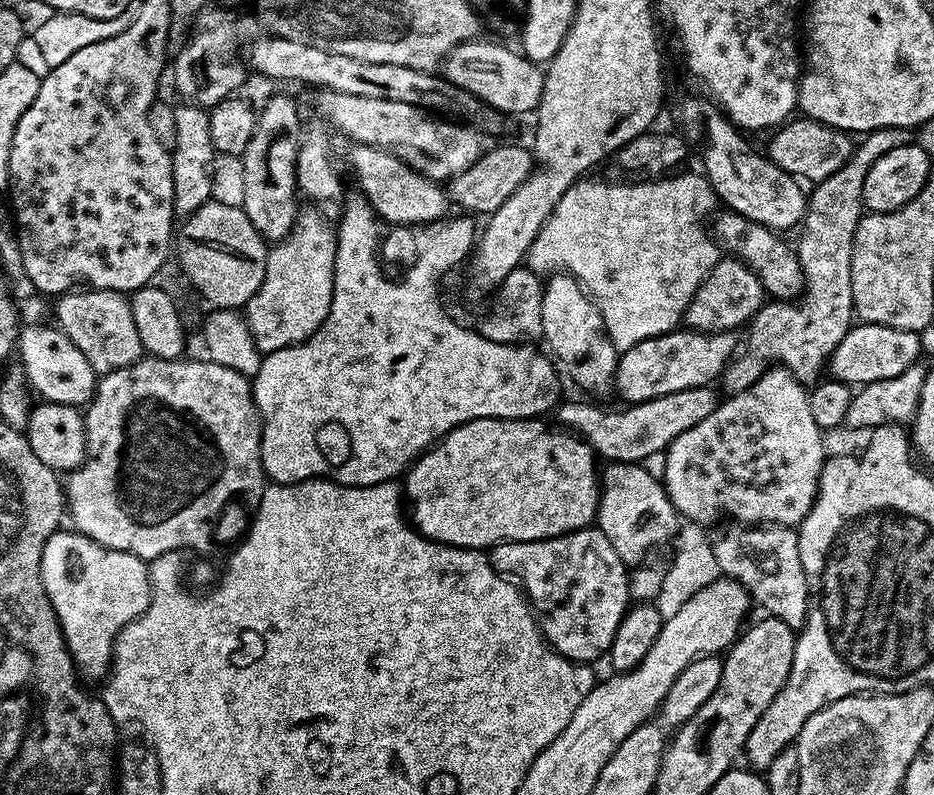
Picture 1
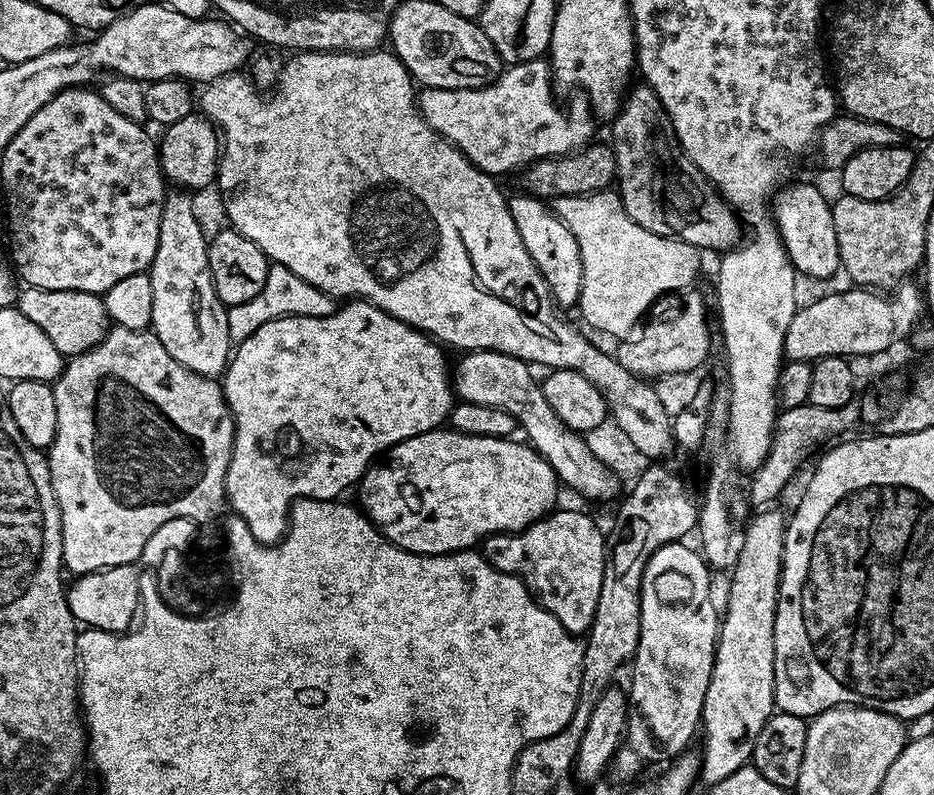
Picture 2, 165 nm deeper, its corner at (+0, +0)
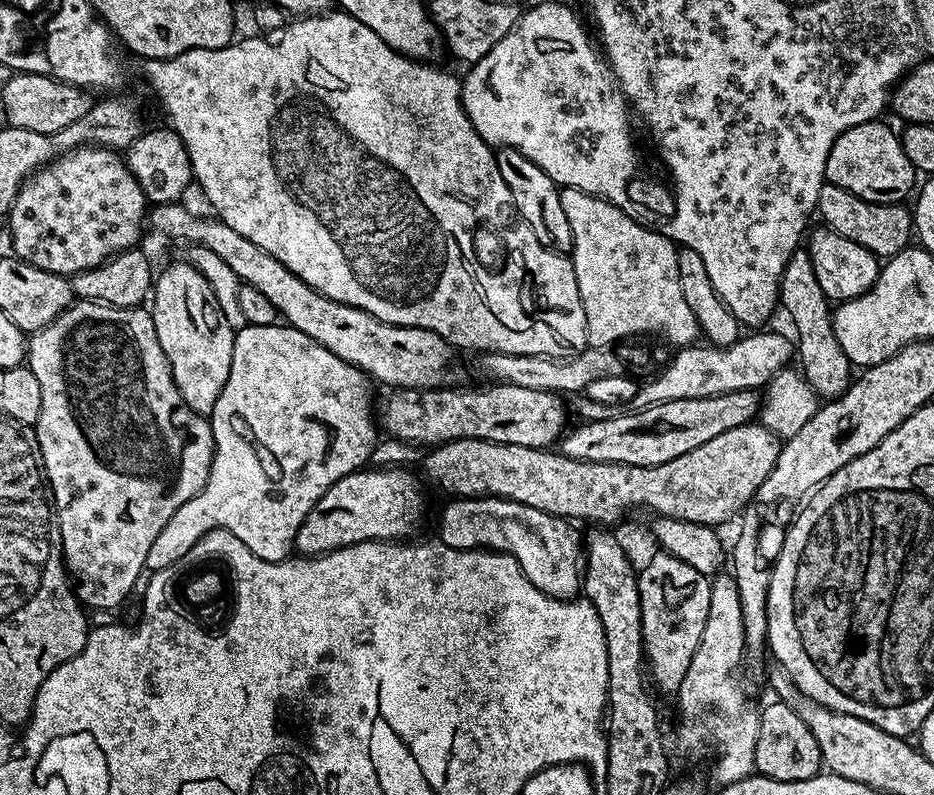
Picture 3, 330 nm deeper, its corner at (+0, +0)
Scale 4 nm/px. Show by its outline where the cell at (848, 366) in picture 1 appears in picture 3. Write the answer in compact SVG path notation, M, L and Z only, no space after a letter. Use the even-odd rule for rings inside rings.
M755 390L731 391L730 394L707 396L706 398L674 399L672 402L652 404L648 408L627 411L626 416L608 414L605 420L588 420L577 428L569 427L558 441L558 451L566 458L578 458L582 462L618 462L626 465L661 465L697 446L702 446L718 434L753 423L762 407L761 395Z

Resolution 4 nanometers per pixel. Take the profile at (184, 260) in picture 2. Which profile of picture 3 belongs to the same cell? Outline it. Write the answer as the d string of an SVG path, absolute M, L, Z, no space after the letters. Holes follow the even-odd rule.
M187 262L168 264L161 272L159 269L155 273L154 287L150 293L150 311L154 318L154 330L158 330L158 342L162 342L162 354L166 354L170 362L178 394L186 406L190 406L190 410L207 417L218 402L218 394L222 394L222 386L226 386L226 378L230 378L230 358L234 354L236 332L227 325L206 278Z

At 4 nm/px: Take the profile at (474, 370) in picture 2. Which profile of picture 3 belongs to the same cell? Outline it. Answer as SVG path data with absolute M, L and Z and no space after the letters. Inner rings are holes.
M179 202L158 204L149 211L147 223L156 232L172 240L189 240L189 245L200 245L214 250L222 258L233 277L240 284L248 284L262 298L276 307L283 323L289 328L302 330L314 342L326 346L330 354L338 354L346 362L360 368L377 385L389 384L392 390L401 388L442 388L453 383L452 355L454 349L434 330L387 324L366 310L346 306L334 298L326 298L317 288L298 278L278 258L266 254L262 246L254 246L250 238L242 238L238 230L230 230L219 218L190 214Z

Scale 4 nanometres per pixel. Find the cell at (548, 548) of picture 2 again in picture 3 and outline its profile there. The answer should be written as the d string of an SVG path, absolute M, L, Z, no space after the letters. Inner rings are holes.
M465 496L452 498L440 512L439 543L451 548L465 550L487 550L489 552L505 552L513 556L526 578L538 590L556 600L569 602L577 599L582 592L582 540L571 523L563 516L551 516L542 510L534 510L534 506L526 506L522 502L504 500L500 496Z

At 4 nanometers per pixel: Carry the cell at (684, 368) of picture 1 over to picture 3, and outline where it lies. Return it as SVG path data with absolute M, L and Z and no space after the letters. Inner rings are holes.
M499 382L487 386L489 388L464 388L461 392L456 386L389 391L388 401L384 404L383 431L385 428L389 437L419 446L474 438L514 446L548 448L564 435L569 421L563 395L546 390L526 390L526 386Z

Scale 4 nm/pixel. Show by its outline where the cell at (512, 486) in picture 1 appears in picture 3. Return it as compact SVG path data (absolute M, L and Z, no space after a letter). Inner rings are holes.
M368 466L338 478L306 514L298 526L294 548L301 557L315 558L367 540L403 541L420 524L424 516L421 481L407 467Z

